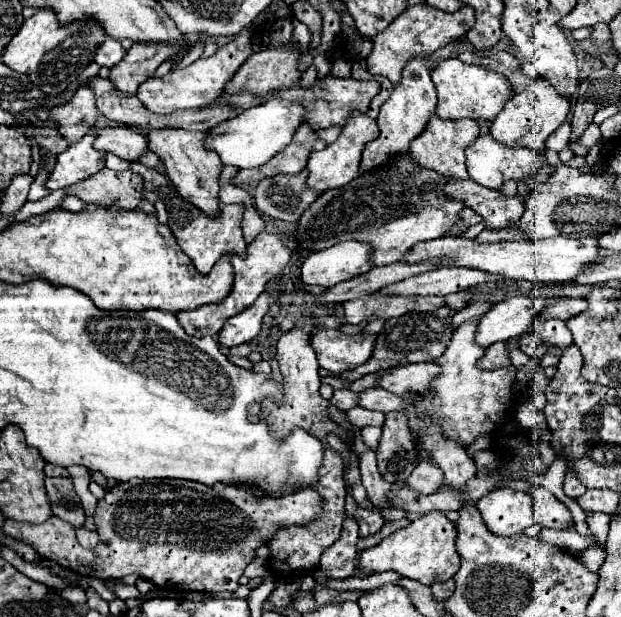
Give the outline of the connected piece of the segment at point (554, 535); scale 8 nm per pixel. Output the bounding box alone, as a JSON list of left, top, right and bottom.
[540,527,596,555]

